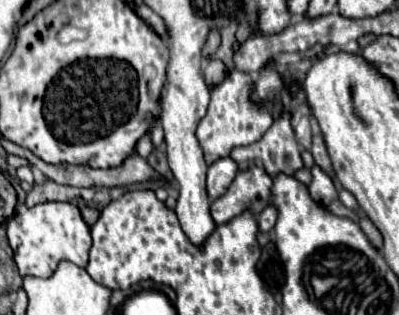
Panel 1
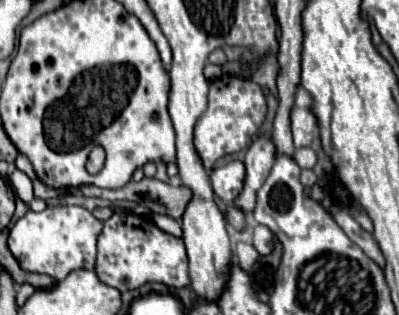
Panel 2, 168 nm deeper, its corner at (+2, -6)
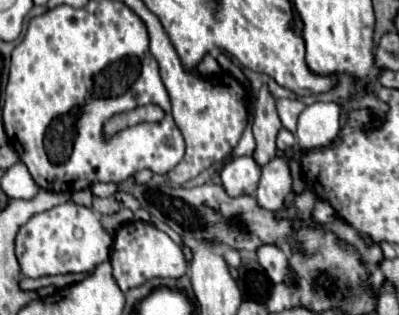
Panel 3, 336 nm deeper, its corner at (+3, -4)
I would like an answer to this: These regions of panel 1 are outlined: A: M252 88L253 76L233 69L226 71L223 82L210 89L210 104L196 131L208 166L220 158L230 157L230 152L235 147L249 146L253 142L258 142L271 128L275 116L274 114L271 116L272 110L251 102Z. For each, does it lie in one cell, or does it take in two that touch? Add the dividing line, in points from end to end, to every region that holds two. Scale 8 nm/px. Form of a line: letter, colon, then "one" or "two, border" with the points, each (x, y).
A: one

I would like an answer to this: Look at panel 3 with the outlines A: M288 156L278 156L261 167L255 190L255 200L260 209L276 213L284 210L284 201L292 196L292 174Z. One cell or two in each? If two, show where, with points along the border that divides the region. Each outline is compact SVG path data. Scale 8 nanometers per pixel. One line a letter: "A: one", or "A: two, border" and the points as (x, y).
A: one

